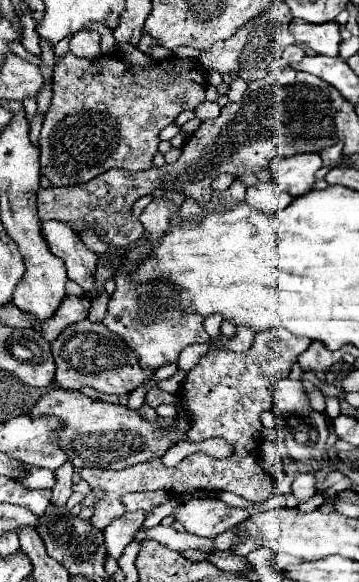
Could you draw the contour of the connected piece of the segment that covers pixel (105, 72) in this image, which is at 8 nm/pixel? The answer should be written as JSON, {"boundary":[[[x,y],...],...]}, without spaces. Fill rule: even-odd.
{"boundary":[[[113,49],[111,55],[101,55],[95,59],[73,59],[67,53],[53,71],[53,103],[43,119],[41,129],[41,175],[45,175],[51,185],[75,185],[87,183],[89,179],[105,173],[107,169],[121,167],[127,171],[145,171],[153,167],[153,157],[159,145],[159,131],[173,123],[173,119],[185,111],[195,109],[205,101],[207,71],[199,61],[171,57],[149,67],[139,67],[127,61],[125,55],[117,55]],[[97,65],[99,73],[93,75],[91,67]]]}

